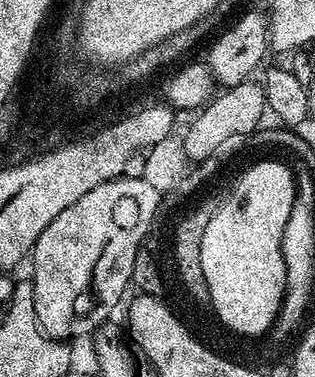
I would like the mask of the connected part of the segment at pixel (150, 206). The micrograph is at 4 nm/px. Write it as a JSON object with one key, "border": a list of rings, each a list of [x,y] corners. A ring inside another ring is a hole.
{"border":[[[128,174],[94,186],[90,194],[82,194],[82,198],[74,202],[74,206],[66,206],[66,210],[62,210],[62,214],[58,214],[58,218],[54,218],[54,222],[50,222],[46,230],[42,230],[30,253],[30,279],[34,286],[34,311],[47,336],[72,342],[75,336],[90,335],[96,327],[99,329],[105,323],[103,320],[108,315],[113,315],[124,282],[131,282],[136,249],[143,244],[159,210],[159,191],[143,178],[135,180],[132,174]]]}

